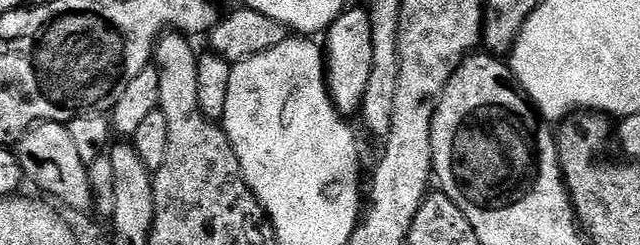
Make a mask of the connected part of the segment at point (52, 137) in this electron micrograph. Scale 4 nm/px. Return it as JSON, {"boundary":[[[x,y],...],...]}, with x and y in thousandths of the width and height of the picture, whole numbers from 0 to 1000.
{"boundary":[[[63,494],[50,506],[48,522],[28,563],[28,592],[27,637],[36,686],[36,718],[44,743],[50,739],[58,767],[69,771],[75,788],[75,808],[88,804],[80,812],[94,841],[106,837],[111,853],[144,849],[142,751],[136,710],[138,661],[130,657],[127,633],[120,633],[120,600],[114,588],[114,563],[108,555],[100,498]]]}

